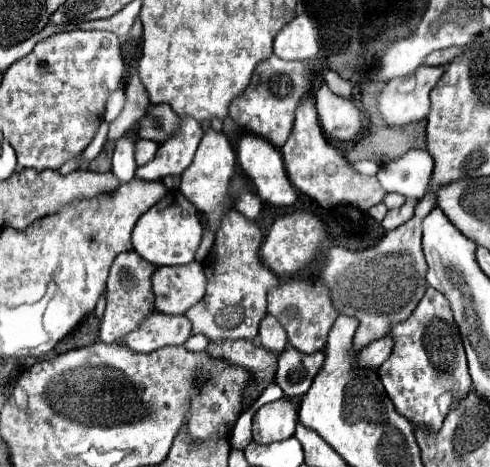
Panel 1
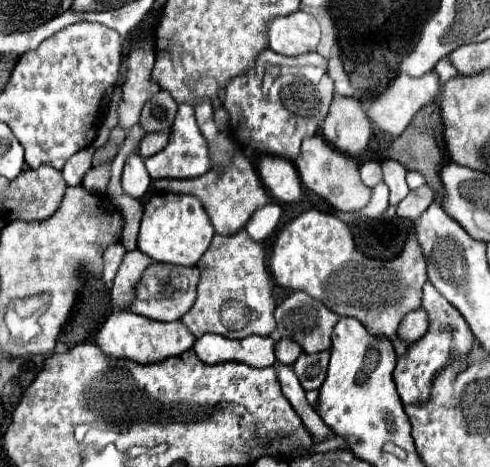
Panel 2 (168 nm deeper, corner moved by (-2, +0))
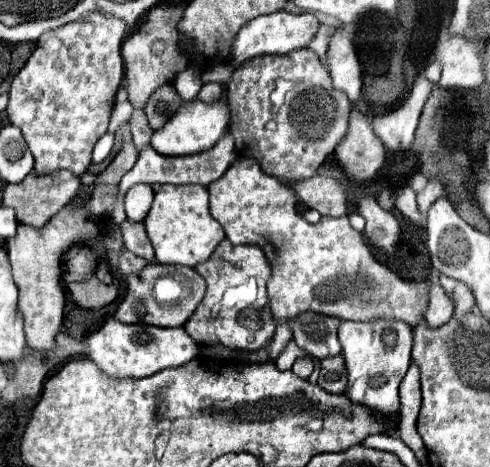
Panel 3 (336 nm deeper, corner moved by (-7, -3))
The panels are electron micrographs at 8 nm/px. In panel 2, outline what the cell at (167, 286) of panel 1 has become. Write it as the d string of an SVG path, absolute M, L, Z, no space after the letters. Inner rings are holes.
M151 263L145 269L141 281L137 283L137 297L131 303L129 311L139 313L143 317L151 317L155 321L177 321L193 307L197 283L199 283L199 269L197 267Z

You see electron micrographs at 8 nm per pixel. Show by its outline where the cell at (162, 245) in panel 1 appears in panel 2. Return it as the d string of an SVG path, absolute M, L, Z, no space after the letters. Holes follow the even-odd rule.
M153 193L145 203L137 247L159 263L191 267L197 265L207 251L213 233L215 231L209 225L209 217L199 199L183 193Z

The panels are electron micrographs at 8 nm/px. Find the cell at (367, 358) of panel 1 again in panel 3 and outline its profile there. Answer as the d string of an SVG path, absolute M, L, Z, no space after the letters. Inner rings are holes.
M432 286L428 310L424 314L426 322L432 328L438 328L438 326L446 324L452 318L452 314L454 314L454 300L442 290L442 286Z

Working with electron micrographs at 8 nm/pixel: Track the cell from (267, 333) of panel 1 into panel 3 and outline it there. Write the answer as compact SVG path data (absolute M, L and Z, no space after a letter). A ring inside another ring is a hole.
M300 358L300 360L296 360L296 364L292 366L292 372L294 372L296 376L300 376L300 378L308 378L308 376L312 374L312 370L314 370L314 360L312 360L312 358Z

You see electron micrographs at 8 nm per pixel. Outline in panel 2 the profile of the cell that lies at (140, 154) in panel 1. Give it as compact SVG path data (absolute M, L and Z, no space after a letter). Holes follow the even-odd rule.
M151 133L151 135L145 135L141 139L141 145L139 145L139 155L141 157L151 157L155 155L157 151L161 151L169 141L169 133Z

